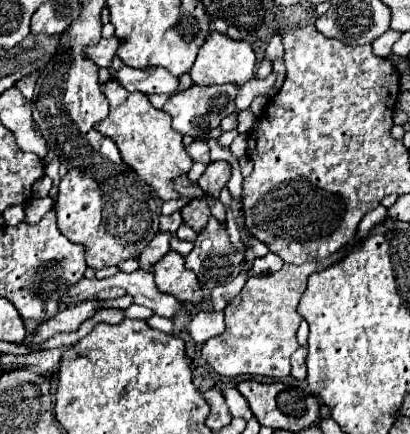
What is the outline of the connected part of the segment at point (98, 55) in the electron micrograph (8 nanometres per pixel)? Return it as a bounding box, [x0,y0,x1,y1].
[87,36,123,68]

